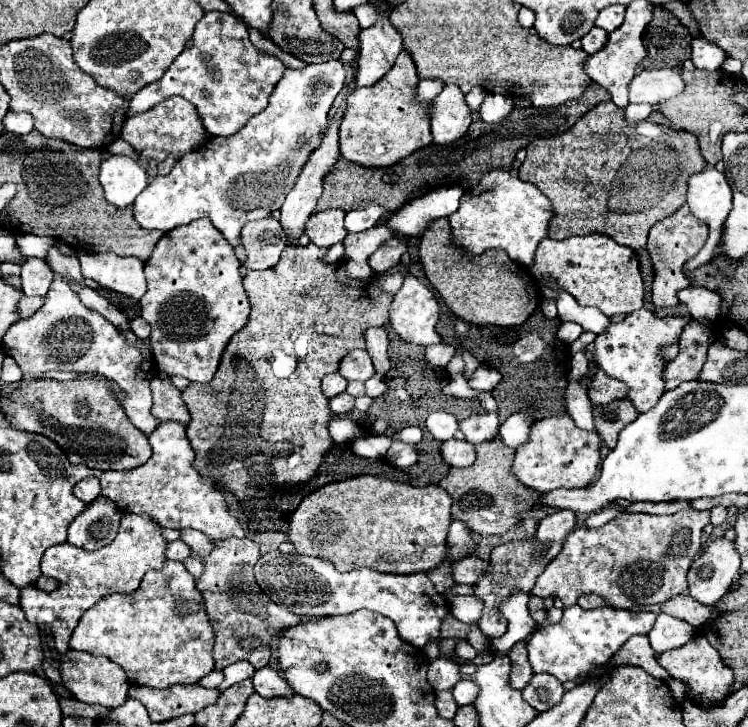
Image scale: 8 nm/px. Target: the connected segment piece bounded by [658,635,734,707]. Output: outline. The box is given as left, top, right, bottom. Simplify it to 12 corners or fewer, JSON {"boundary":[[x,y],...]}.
{"boundary":[[702,635],[658,663],[702,707],[730,695],[732,669]]}

